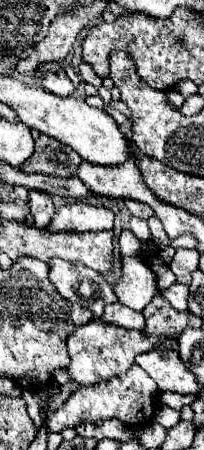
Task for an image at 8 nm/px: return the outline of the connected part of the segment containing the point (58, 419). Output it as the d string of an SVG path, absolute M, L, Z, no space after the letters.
M132 366L126 374L114 376L110 380L98 382L94 386L80 386L48 420L48 428L52 432L60 432L66 426L78 426L84 422L98 422L98 420L108 420L108 418L118 418L120 422L136 428L144 426L152 420L154 412L154 400L158 394L158 386L150 376L140 366Z

